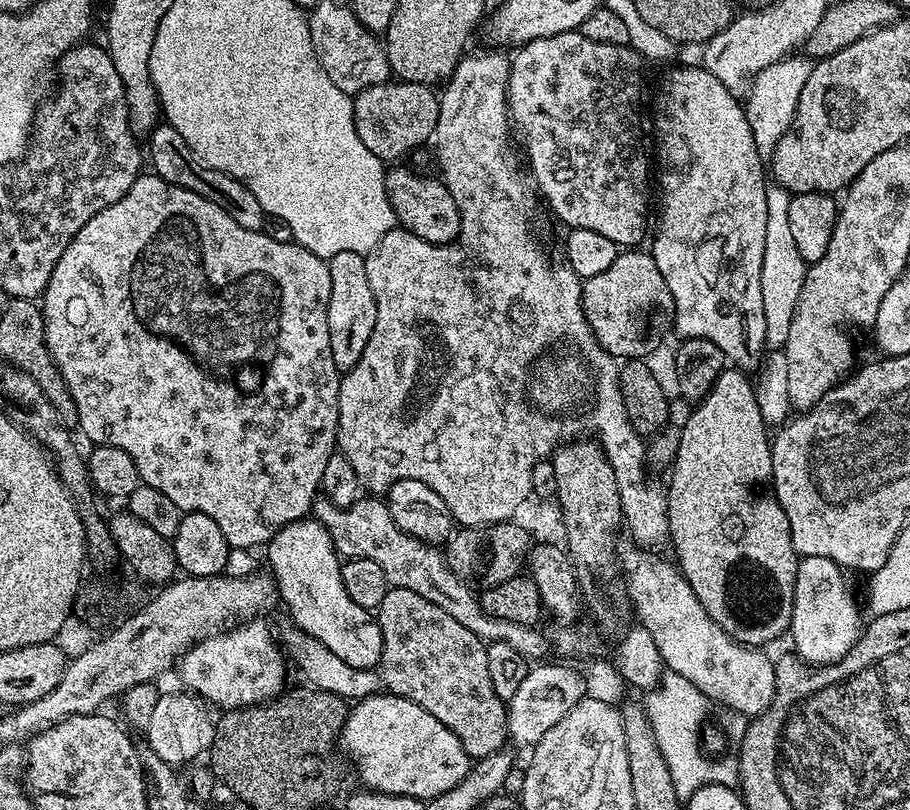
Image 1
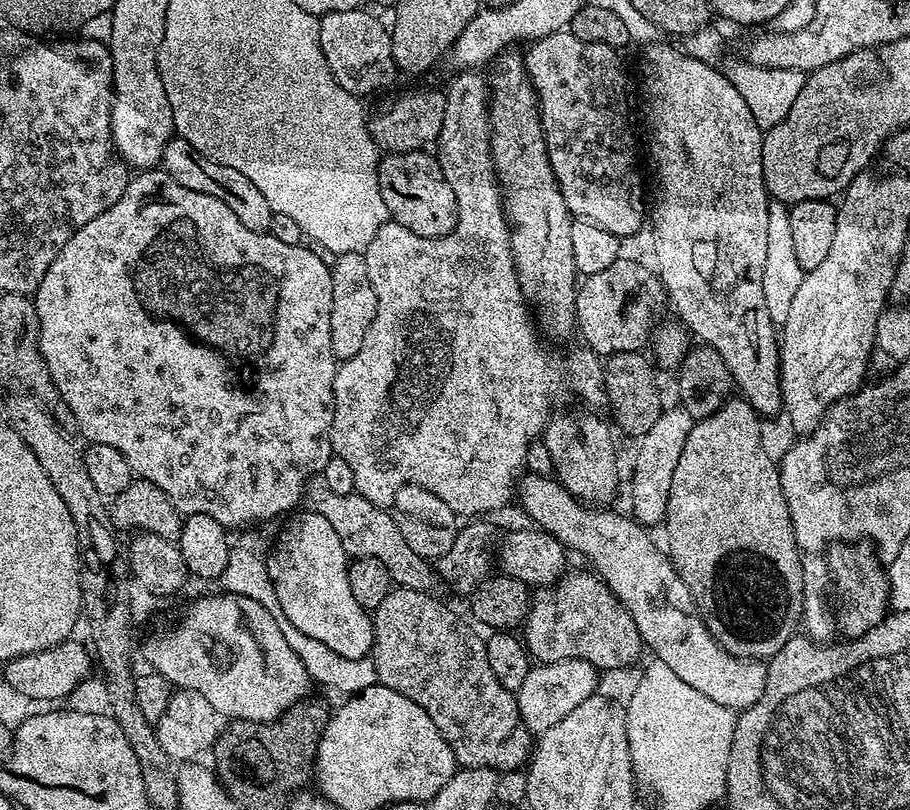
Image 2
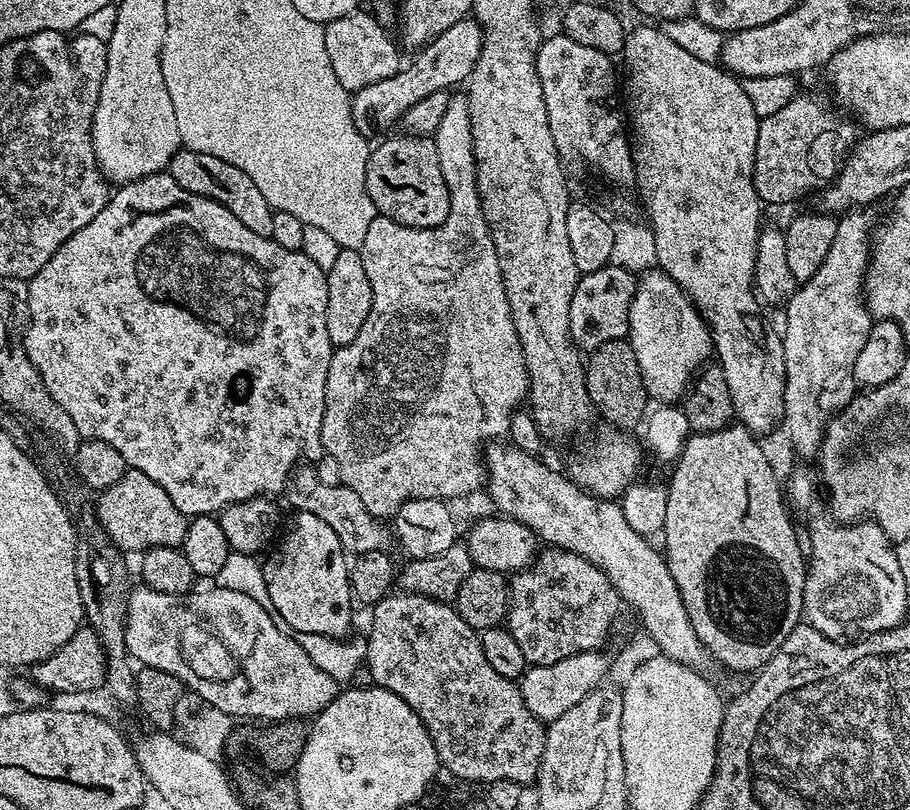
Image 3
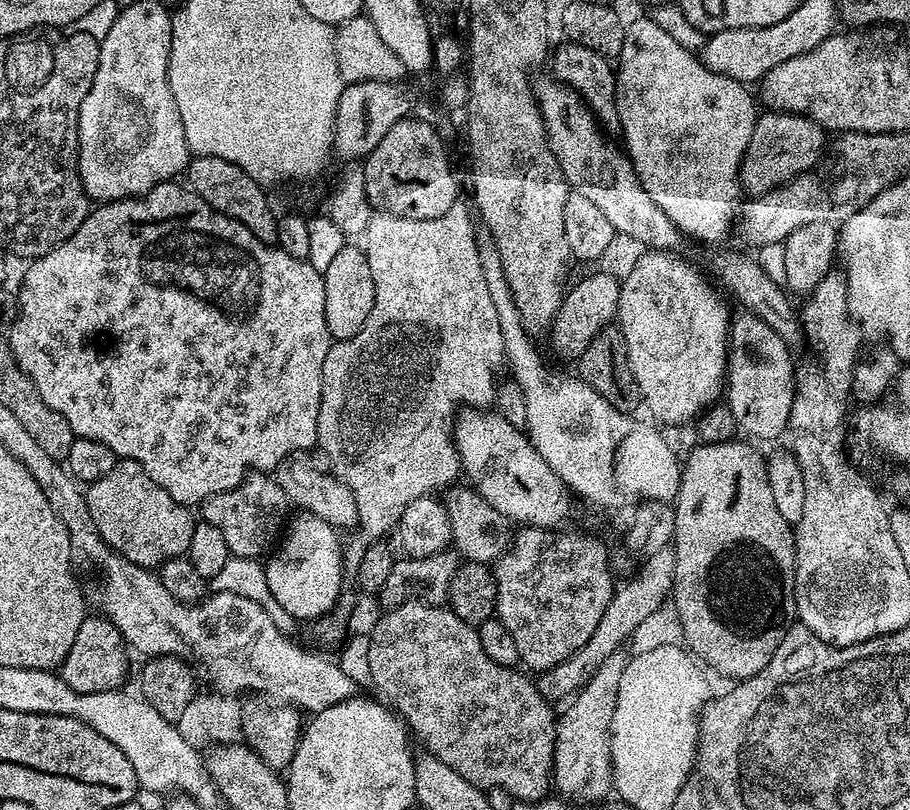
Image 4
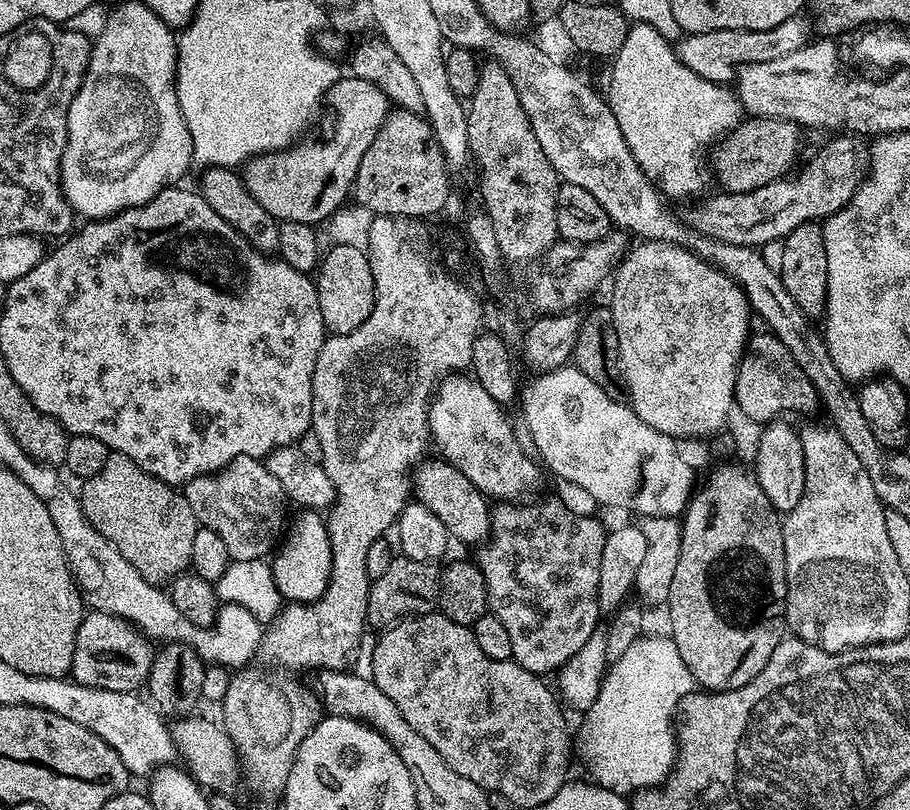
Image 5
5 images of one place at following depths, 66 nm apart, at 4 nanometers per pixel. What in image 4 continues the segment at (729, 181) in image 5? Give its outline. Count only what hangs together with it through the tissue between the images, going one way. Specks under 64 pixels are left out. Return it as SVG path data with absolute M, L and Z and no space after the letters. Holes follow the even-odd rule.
M768 110L757 115L754 134L740 163L741 189L749 197L761 196L789 184L804 172L813 171L824 152L824 136L826 137L825 129L815 124L809 116L800 116L797 112Z

